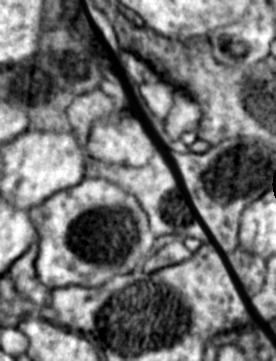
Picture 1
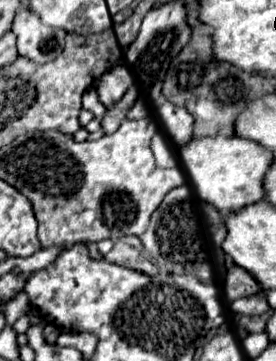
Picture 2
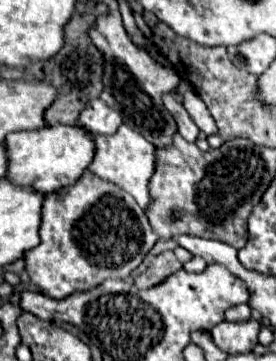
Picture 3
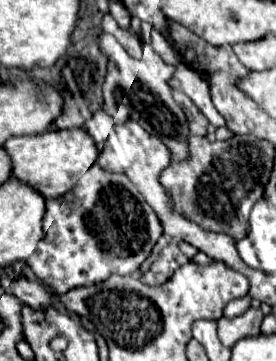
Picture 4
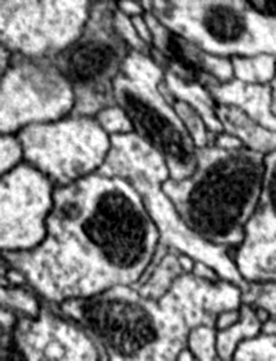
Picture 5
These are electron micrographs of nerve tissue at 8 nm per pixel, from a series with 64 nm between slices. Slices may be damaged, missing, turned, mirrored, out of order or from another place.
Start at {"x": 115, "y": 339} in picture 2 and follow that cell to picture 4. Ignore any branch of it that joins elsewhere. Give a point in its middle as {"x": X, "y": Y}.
{"x": 147, "y": 328}

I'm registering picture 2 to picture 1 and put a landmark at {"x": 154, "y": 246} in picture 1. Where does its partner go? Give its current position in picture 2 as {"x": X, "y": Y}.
{"x": 144, "y": 247}

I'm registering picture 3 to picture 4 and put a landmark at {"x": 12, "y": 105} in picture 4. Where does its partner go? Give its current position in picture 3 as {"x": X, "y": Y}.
{"x": 16, "y": 97}

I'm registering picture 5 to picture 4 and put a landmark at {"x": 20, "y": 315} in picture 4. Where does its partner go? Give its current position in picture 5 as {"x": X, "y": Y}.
{"x": 16, "y": 323}

